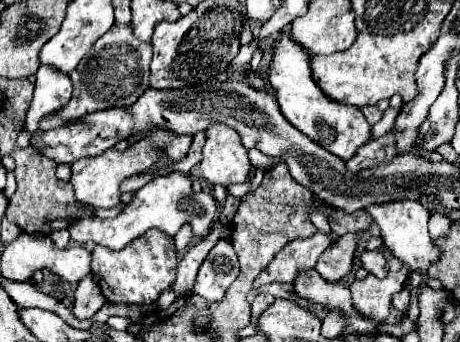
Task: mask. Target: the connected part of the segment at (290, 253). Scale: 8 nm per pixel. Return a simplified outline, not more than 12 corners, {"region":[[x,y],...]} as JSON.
{"region":[[331,235],[293,239],[253,283],[293,283],[315,267]]}

